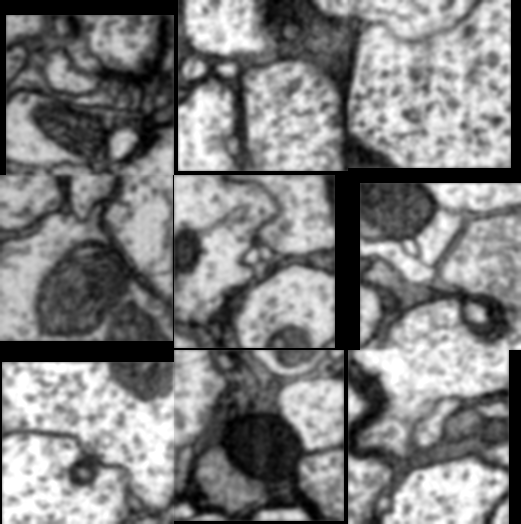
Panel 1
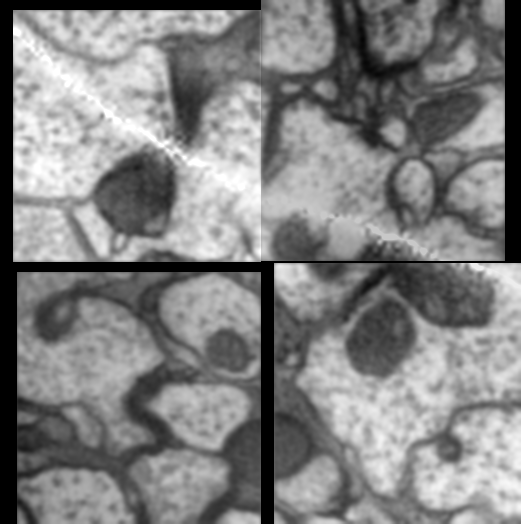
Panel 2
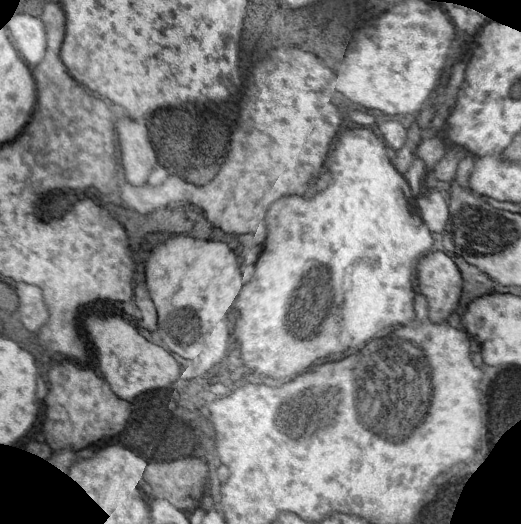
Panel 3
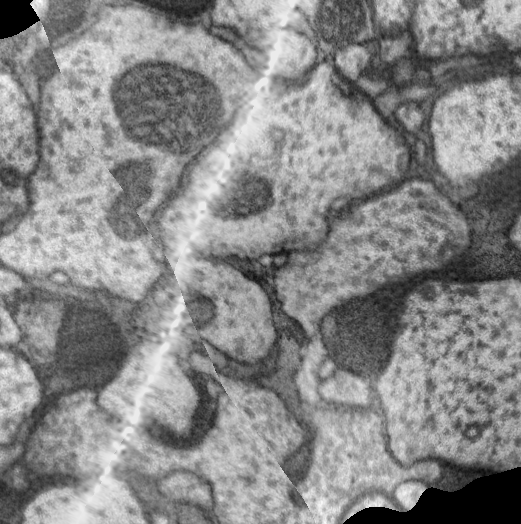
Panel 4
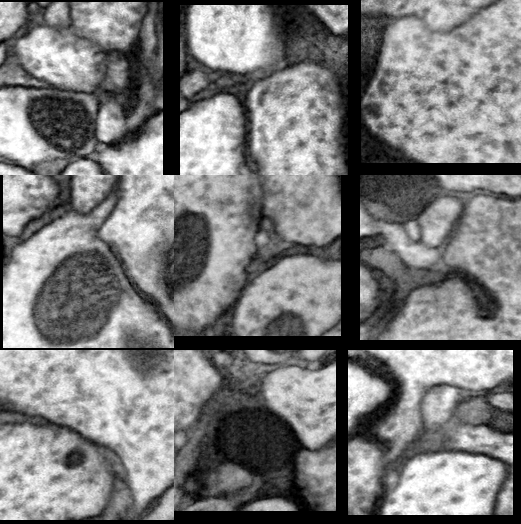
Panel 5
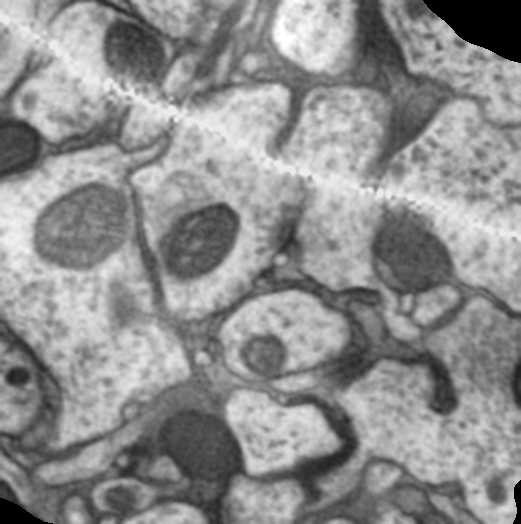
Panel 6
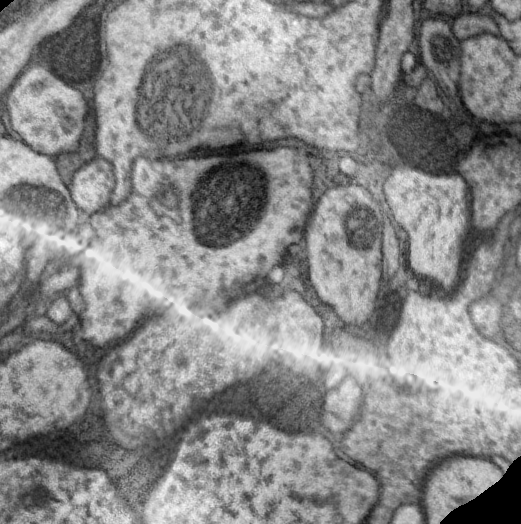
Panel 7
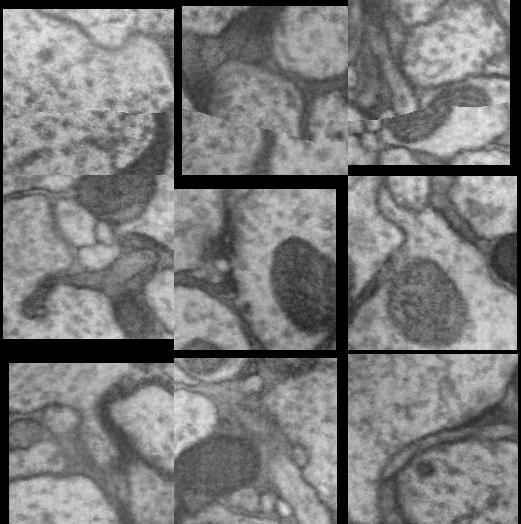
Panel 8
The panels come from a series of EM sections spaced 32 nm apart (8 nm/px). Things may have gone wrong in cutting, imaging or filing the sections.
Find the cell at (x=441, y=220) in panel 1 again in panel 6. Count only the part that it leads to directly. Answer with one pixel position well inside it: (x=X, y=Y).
(x=433, y=305)

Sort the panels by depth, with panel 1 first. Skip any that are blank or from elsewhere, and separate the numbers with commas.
1, 2, 3, 4, 5, 6, 7, 8

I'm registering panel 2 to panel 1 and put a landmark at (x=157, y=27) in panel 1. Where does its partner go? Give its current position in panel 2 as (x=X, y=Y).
(x=365, y=29)

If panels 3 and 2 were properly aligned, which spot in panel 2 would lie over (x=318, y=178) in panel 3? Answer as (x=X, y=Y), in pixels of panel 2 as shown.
(x=264, y=164)

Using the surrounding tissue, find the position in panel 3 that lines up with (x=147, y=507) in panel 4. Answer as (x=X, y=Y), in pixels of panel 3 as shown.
(x=10, y=334)

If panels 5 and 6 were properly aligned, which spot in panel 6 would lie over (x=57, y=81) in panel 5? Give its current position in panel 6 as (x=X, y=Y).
(x=148, y=15)

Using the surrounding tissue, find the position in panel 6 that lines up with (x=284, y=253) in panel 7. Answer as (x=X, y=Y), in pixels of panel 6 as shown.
(x=261, y=272)

